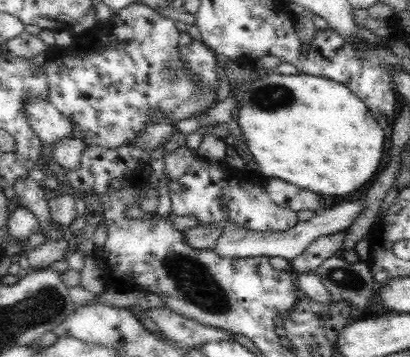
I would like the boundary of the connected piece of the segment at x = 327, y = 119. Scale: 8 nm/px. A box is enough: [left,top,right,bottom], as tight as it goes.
[236,72,384,198]

